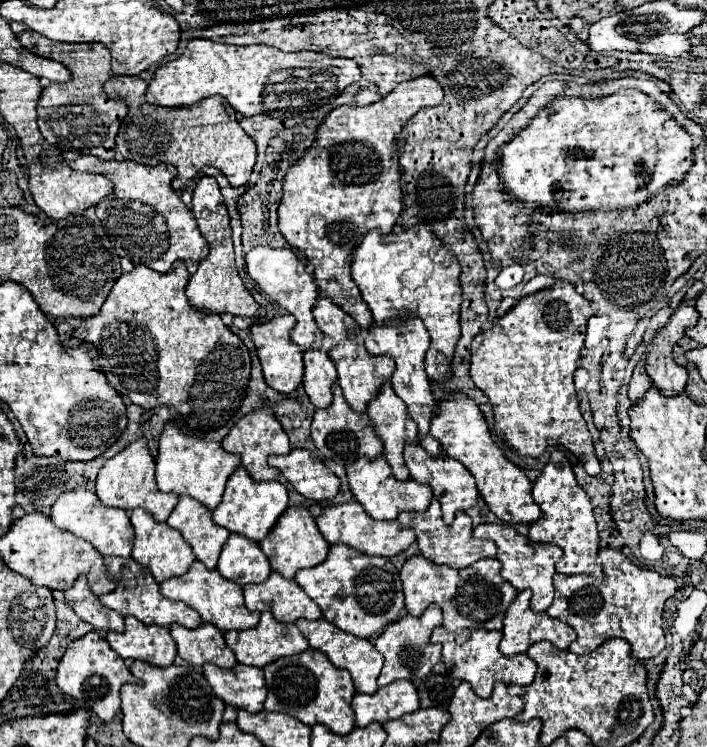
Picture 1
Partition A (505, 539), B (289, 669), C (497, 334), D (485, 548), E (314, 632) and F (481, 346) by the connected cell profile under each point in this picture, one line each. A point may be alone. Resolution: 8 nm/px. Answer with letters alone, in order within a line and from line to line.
A
B
C F
D
E

